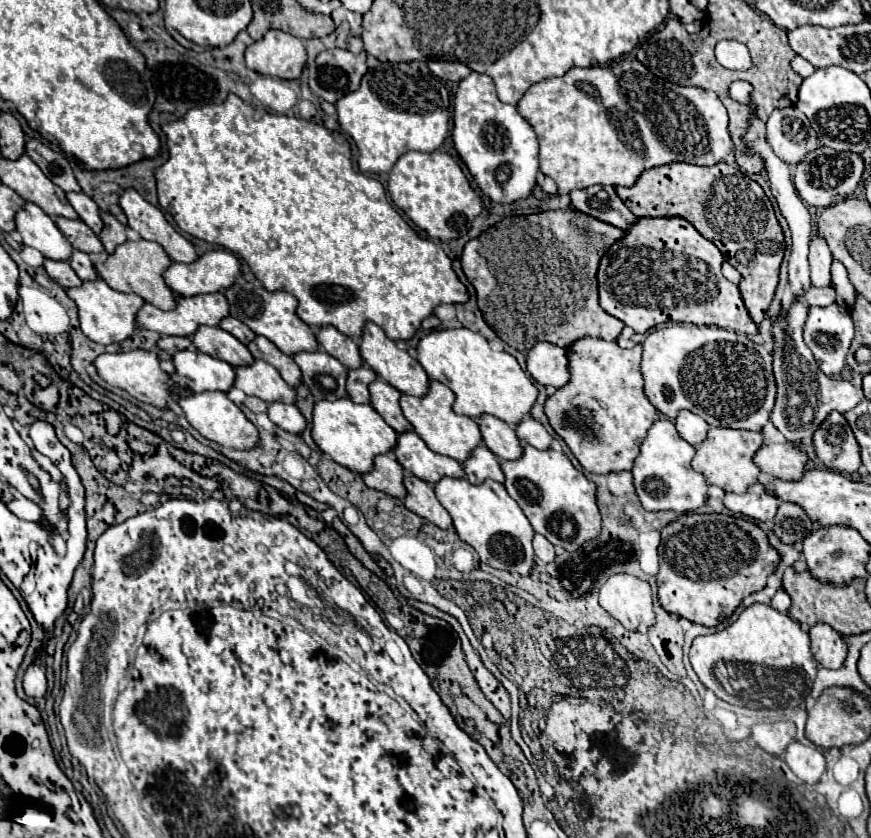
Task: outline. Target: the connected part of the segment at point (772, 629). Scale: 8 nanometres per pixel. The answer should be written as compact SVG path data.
M761 603L743 609L739 619L723 631L697 637L691 645L689 661L709 691L731 705L747 709L799 707L811 693L817 675L817 661L809 651L809 635L787 613Z

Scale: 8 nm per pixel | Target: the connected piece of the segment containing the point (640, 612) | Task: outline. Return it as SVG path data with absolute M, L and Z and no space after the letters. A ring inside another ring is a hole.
M627 573L611 575L605 581L599 591L599 605L631 631L655 623L649 583Z

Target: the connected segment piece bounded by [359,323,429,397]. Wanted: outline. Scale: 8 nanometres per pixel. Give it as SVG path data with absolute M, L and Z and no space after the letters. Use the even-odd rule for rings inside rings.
M365 323L363 327L363 335L359 341L359 351L363 361L389 385L393 385L397 391L407 393L407 395L415 395L415 397L423 397L427 393L429 387L429 377L425 375L423 367L417 363L417 359L413 359L407 351L399 349L381 327L377 327L375 323Z

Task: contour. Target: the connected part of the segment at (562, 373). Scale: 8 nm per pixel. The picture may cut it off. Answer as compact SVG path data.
M535 343L527 351L527 373L545 387L563 387L569 381L567 351L553 343Z

